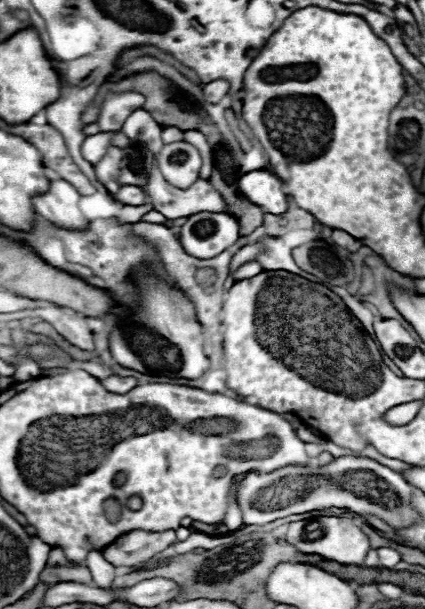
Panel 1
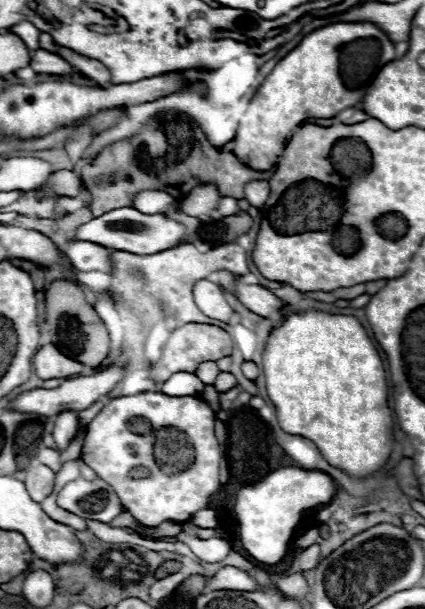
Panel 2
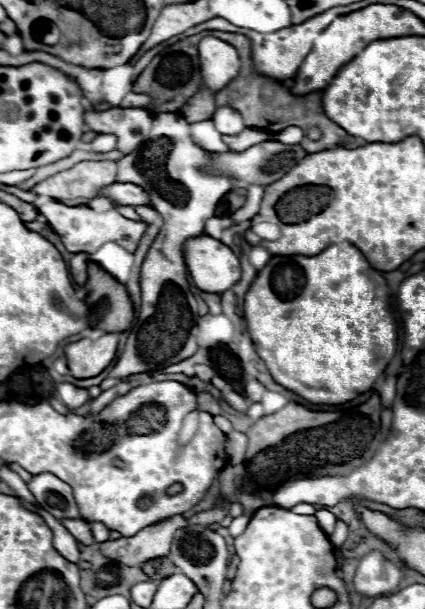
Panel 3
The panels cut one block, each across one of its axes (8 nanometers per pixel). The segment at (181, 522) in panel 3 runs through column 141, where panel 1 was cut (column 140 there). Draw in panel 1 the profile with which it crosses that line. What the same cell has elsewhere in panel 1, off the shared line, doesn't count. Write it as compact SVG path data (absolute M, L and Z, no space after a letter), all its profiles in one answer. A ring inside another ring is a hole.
M174 530L166 532L130 532L116 538L110 546L104 548L104 558L112 566L128 566L138 568L148 562L154 554L166 550L176 542Z

